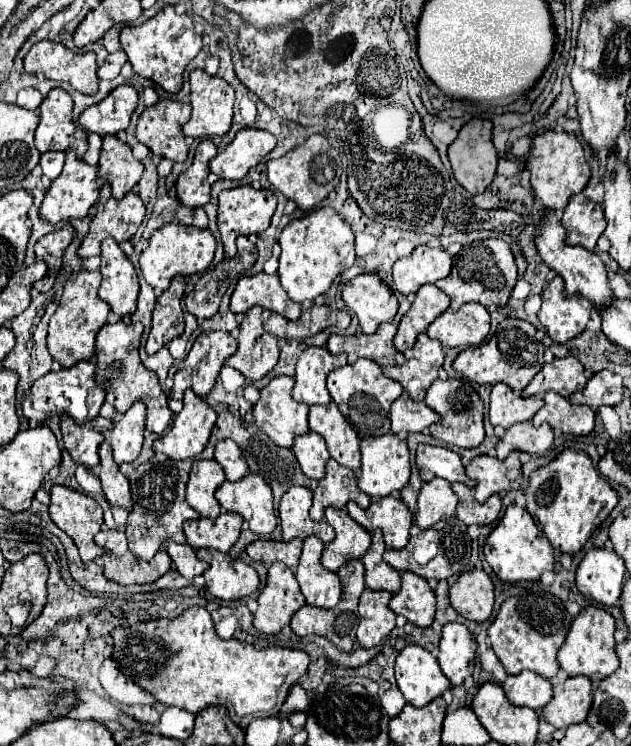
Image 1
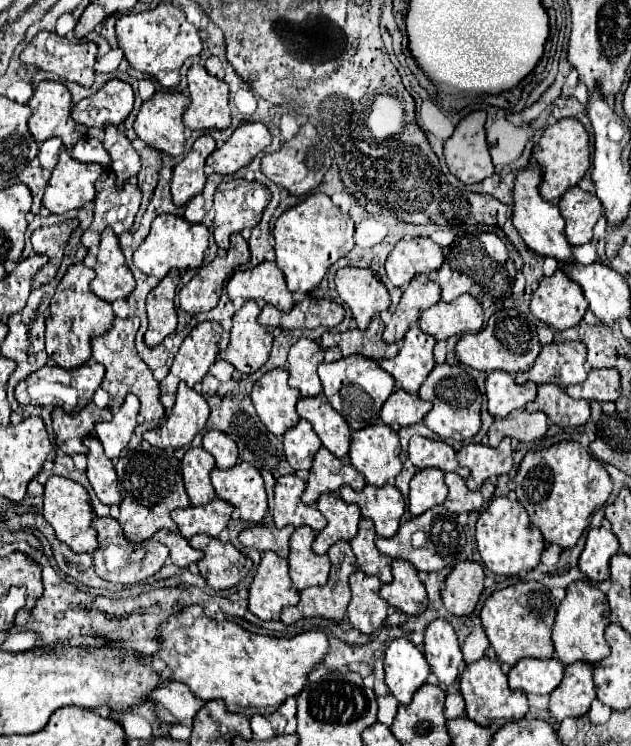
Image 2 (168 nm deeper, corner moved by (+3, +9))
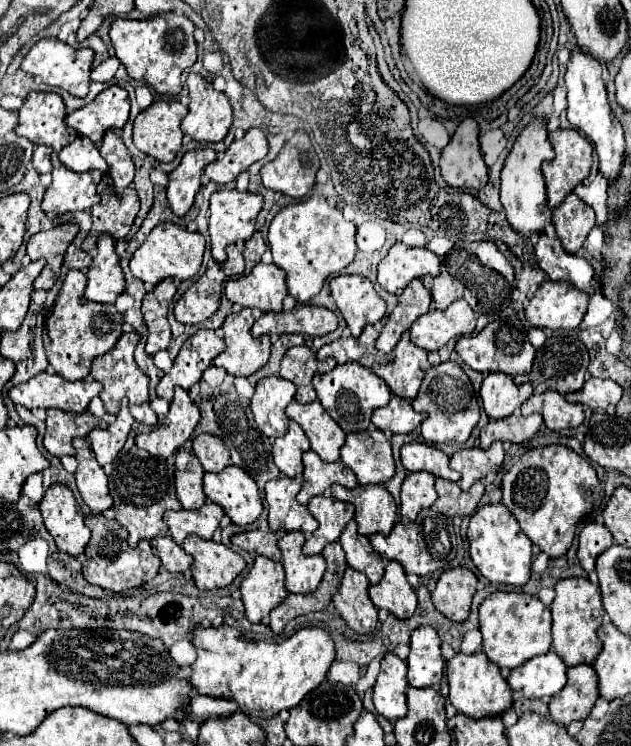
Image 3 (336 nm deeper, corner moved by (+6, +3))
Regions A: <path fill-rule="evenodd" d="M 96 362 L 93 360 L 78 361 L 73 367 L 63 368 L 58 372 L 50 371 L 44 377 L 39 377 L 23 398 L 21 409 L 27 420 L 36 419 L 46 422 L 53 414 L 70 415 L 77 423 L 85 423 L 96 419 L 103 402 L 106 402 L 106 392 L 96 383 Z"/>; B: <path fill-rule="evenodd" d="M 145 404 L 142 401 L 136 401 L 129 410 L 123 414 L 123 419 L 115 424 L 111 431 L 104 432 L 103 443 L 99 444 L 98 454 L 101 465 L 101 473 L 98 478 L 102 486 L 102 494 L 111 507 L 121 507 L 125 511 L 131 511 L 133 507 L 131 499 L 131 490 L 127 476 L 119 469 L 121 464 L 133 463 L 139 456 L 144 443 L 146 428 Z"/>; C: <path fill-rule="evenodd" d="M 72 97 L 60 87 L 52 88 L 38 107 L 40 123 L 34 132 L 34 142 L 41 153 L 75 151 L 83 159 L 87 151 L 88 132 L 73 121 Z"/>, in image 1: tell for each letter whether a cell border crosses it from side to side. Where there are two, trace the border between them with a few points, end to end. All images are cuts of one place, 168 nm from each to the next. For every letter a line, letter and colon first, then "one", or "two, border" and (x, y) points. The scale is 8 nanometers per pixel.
A: one
B: two, border (104, 440), (110, 446), (112, 458), (119, 465)
C: one

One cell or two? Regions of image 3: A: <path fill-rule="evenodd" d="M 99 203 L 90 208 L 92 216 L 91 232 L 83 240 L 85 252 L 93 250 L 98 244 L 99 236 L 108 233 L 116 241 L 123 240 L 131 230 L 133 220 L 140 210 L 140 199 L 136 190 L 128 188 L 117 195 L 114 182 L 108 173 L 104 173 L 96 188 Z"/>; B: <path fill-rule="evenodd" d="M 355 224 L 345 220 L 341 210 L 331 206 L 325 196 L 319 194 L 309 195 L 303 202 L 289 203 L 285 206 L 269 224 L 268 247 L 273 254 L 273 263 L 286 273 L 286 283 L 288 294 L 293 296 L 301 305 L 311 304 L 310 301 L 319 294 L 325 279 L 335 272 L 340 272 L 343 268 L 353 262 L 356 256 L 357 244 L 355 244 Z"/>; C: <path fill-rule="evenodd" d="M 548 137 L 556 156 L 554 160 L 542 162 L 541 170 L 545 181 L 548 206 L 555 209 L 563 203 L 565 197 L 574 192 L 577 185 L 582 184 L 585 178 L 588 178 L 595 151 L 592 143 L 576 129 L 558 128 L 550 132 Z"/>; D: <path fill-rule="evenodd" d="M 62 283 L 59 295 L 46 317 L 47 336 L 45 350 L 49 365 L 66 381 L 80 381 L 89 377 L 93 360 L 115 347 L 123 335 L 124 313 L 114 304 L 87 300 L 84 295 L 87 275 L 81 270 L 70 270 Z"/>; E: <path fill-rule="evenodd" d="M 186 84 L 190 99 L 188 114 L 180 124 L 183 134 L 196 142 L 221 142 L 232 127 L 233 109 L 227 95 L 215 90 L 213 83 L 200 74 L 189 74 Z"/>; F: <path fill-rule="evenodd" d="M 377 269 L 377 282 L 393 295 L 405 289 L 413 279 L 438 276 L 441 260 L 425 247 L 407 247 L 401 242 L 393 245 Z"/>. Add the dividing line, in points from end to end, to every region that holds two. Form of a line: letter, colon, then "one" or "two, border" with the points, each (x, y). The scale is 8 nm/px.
A: one
B: one
C: one
D: one
E: one
F: one

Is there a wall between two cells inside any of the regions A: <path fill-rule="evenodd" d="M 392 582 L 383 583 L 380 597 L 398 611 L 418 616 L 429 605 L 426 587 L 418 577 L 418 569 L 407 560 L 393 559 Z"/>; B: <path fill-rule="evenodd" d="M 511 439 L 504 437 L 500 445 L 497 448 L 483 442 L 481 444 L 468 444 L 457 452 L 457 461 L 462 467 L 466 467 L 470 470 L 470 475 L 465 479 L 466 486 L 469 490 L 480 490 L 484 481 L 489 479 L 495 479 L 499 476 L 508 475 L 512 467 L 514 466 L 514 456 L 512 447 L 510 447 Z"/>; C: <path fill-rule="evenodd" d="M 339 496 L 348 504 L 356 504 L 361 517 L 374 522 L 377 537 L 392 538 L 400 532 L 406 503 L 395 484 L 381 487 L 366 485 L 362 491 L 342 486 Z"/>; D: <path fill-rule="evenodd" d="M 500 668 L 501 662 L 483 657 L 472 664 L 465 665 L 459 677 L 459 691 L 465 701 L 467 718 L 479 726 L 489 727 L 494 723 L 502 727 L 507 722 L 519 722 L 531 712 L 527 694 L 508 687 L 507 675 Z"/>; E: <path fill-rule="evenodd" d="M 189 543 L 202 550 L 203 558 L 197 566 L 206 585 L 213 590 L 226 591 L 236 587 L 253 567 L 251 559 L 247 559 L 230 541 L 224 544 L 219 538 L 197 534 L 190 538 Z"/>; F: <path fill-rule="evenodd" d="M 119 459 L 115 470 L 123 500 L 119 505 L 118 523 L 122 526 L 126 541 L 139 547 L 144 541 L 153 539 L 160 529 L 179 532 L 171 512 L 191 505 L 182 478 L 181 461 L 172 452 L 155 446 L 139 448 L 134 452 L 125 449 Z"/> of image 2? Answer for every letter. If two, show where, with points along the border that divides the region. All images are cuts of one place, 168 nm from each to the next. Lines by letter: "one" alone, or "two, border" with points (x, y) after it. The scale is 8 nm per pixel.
A: one
B: one
C: one
D: one
E: one
F: one

